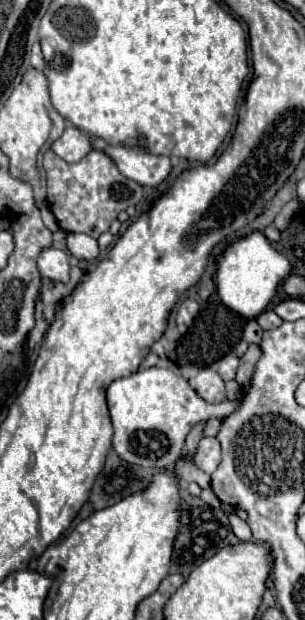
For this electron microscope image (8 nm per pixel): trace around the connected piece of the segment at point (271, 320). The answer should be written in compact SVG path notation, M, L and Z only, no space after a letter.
M267 310L267 312L263 312L263 314L257 316L257 322L259 322L259 326L261 326L263 330L271 330L271 328L281 326L283 320L281 320L273 310Z

